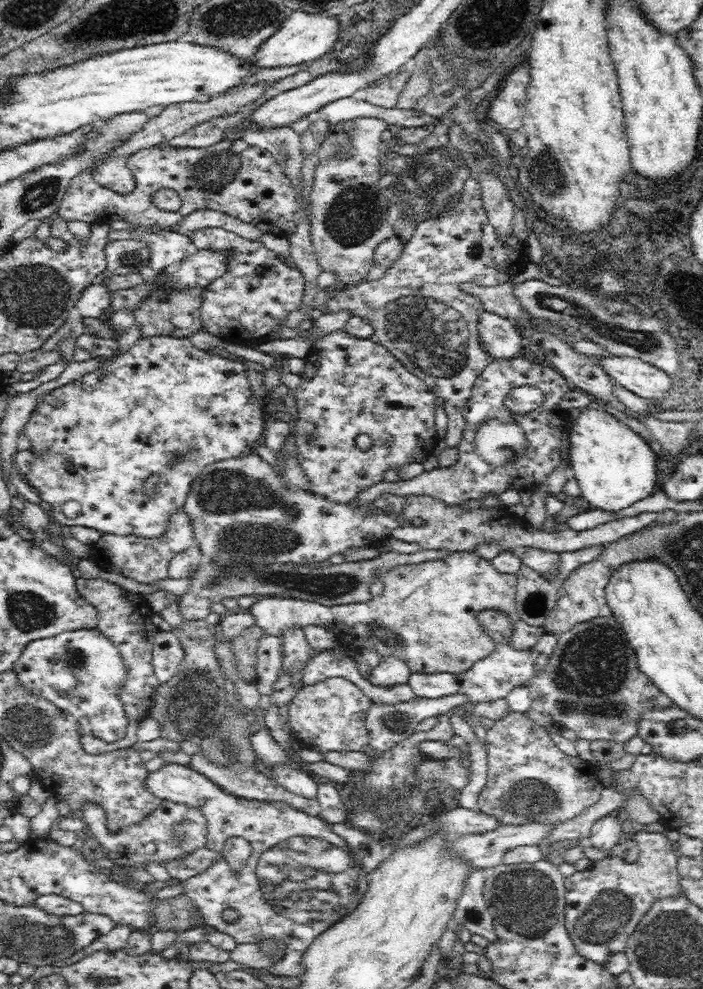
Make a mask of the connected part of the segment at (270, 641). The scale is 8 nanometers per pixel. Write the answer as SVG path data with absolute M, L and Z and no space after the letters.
M264 636L259 643L256 664L256 688L262 695L274 694L274 682L283 668L283 638L282 636Z

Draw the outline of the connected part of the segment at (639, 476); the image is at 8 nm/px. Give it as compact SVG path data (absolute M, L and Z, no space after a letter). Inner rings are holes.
M585 407L573 420L569 434L569 464L591 508L619 512L654 494L657 461L656 453L642 437L604 409Z

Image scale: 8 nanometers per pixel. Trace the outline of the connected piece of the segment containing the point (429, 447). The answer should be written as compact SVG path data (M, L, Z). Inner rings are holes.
M342 328L318 338L303 359L305 371L294 394L298 418L292 435L297 446L296 460L304 469L316 495L322 495L336 504L346 504L362 489L384 481L388 470L412 462L422 463L433 454L440 439L434 427L438 394L421 377L414 376L375 338L350 336ZM360 434L370 436L372 448L364 451L357 446Z

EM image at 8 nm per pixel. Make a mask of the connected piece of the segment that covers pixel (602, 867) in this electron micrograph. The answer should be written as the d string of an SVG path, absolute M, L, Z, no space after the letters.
M642 831L628 836L640 849L635 862L607 856L593 862L589 870L565 877L565 927L580 956L606 964L609 957L625 952L628 939L648 909L666 896L682 894L678 859L666 832Z

